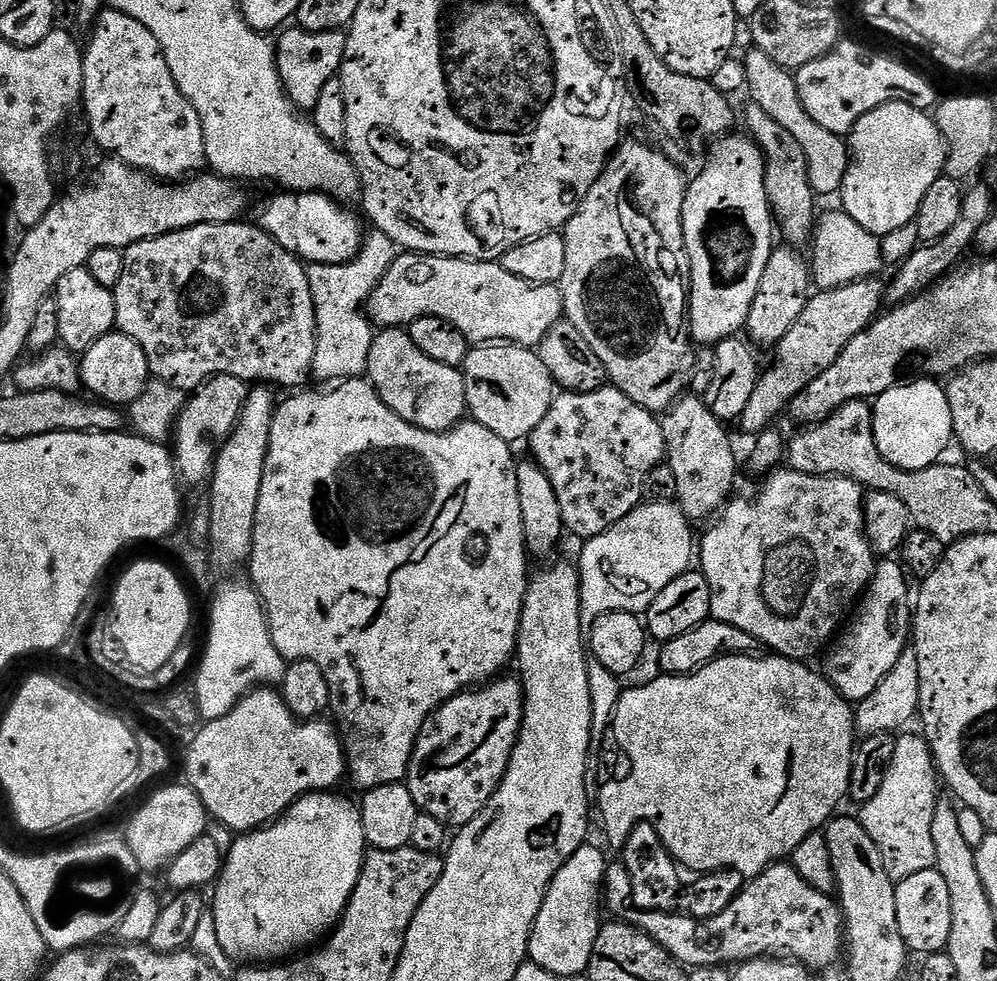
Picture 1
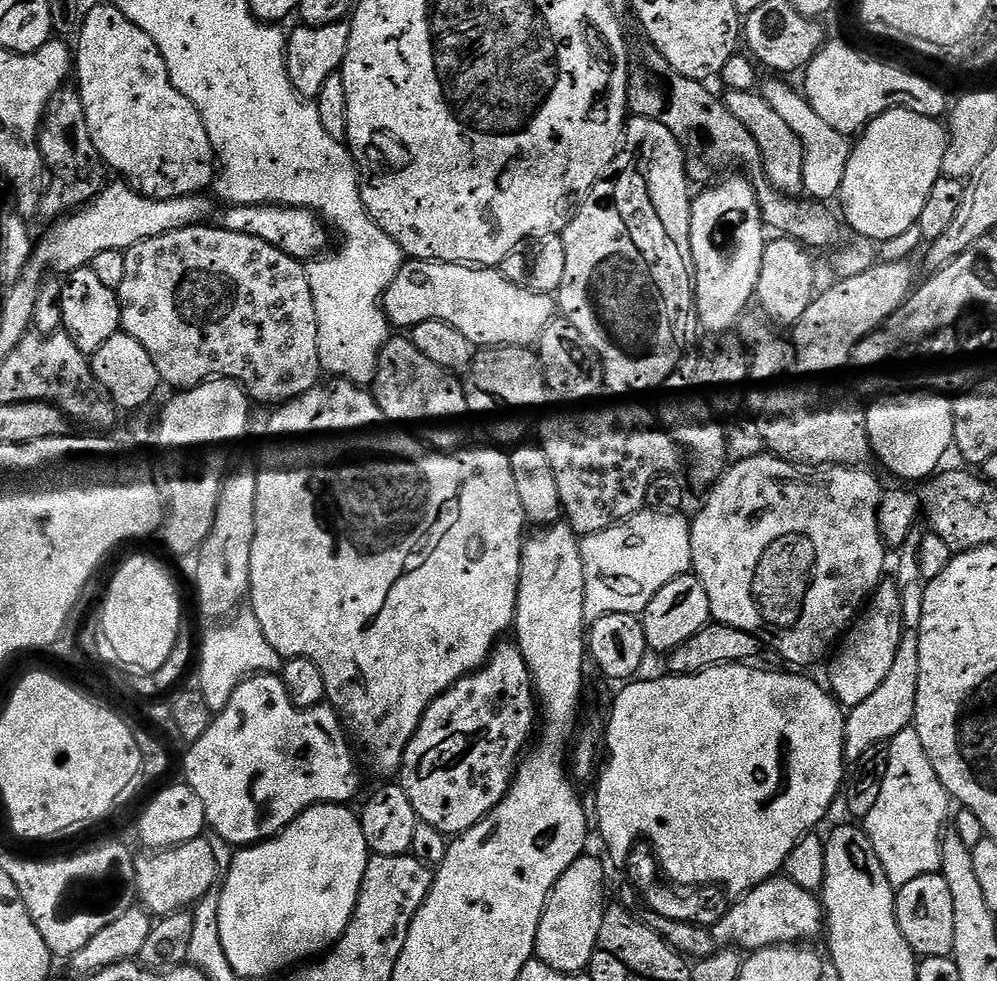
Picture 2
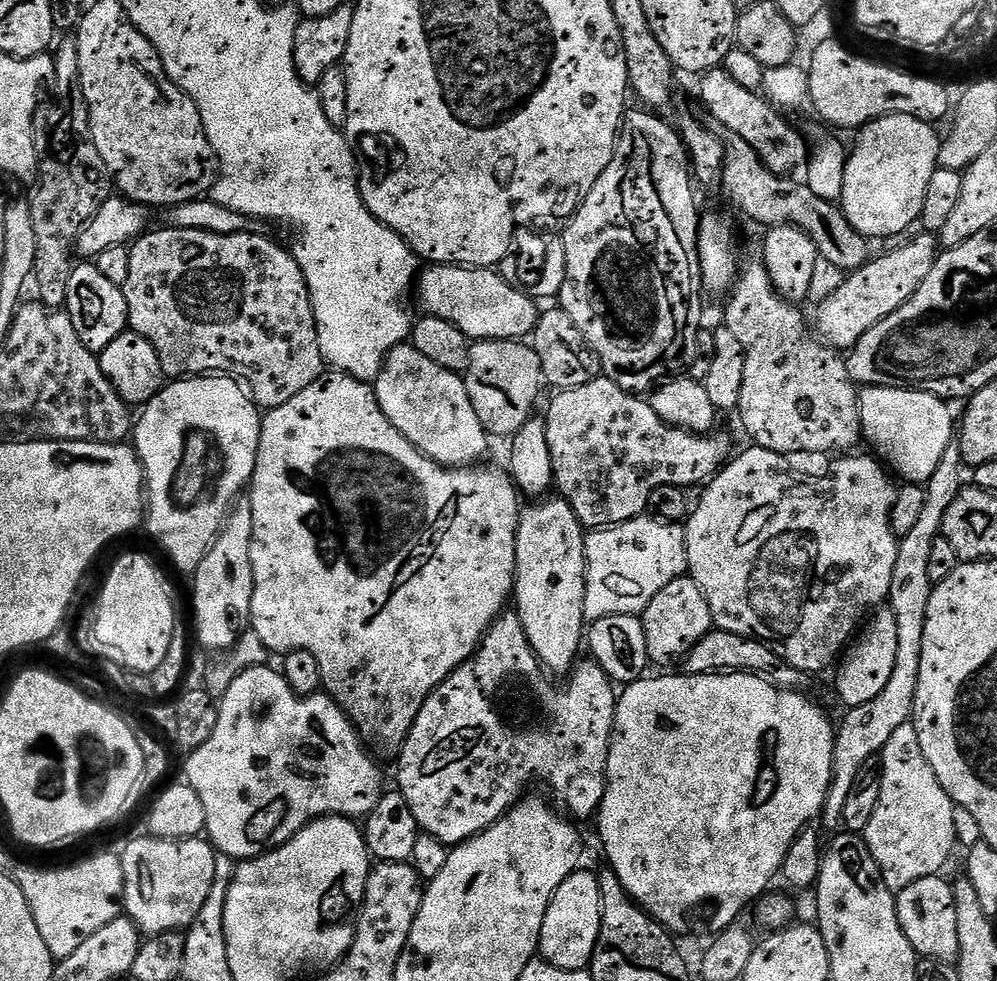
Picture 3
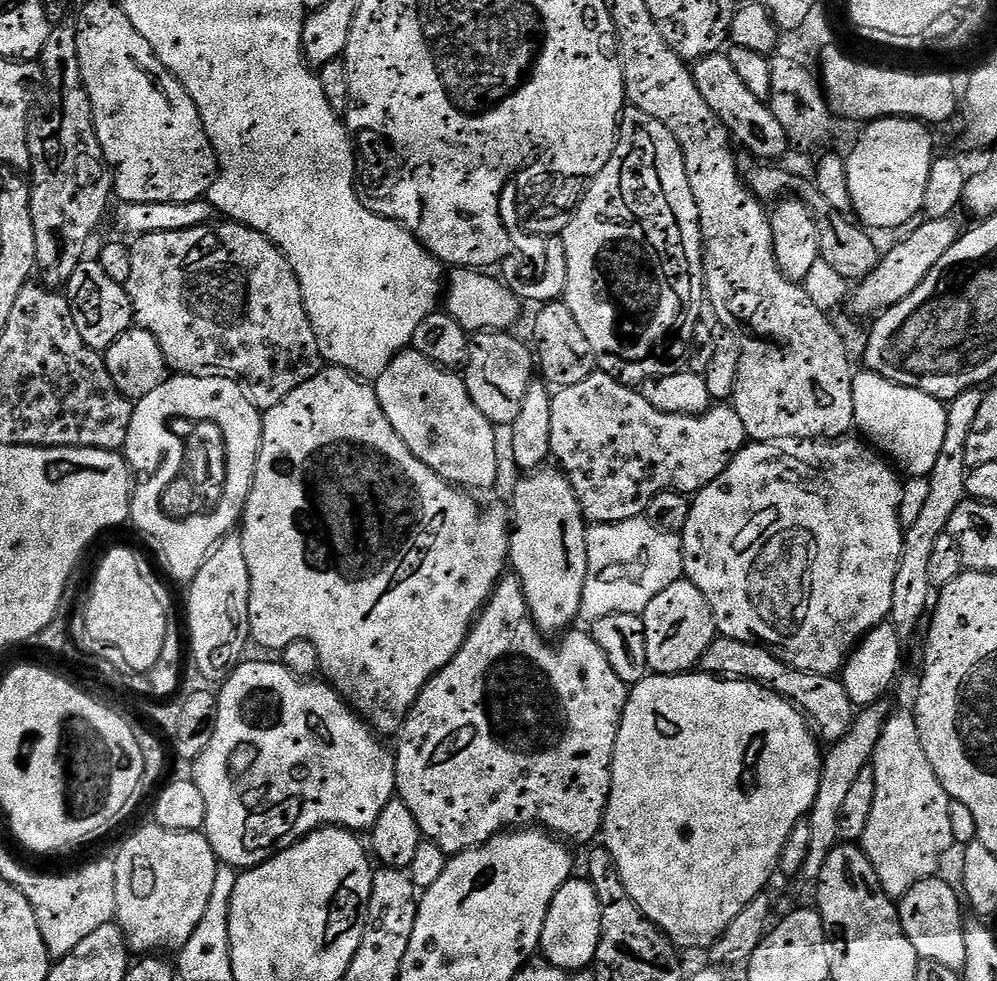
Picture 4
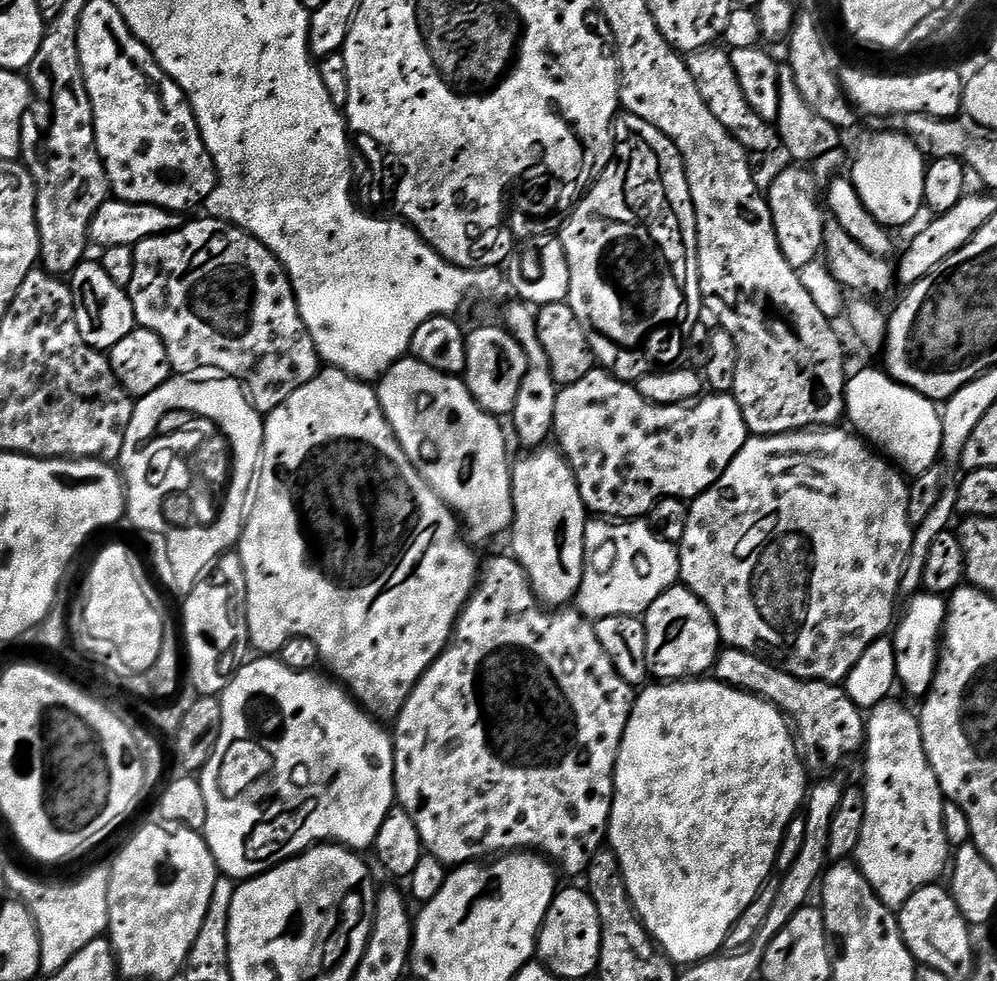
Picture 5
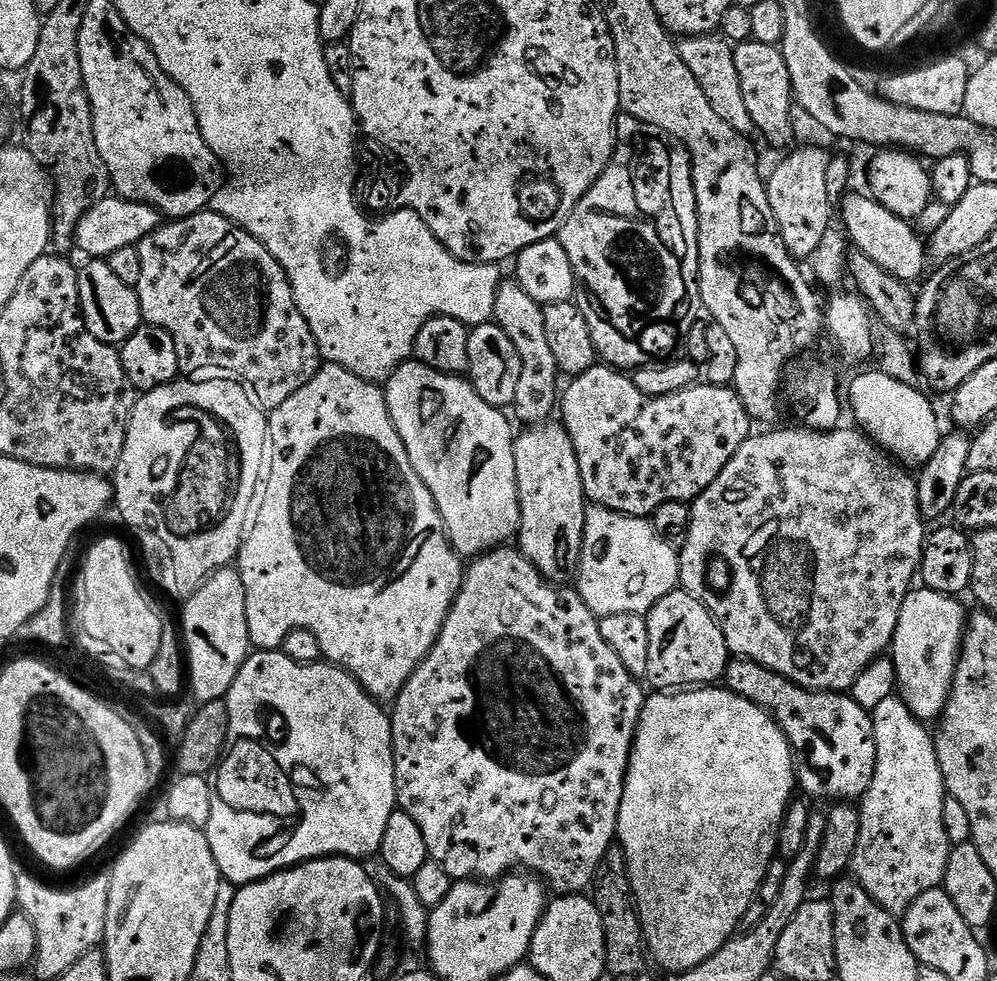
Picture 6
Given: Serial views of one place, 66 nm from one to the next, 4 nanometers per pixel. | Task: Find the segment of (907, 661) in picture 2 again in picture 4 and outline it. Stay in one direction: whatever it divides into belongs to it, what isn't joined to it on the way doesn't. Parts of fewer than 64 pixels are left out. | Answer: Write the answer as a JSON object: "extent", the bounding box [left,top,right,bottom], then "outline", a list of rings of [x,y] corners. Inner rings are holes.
{"extent":[802,390,981,882],"outline":[[[976,390],[964,392],[947,405],[946,438],[942,441],[942,454],[938,454],[932,475],[927,477],[930,486],[928,501],[918,522],[914,522],[914,526],[910,526],[904,533],[904,553],[898,566],[898,575],[894,577],[894,602],[890,617],[890,622],[904,642],[908,642],[915,634],[920,619],[929,615],[934,600],[934,590],[930,586],[930,554],[934,551],[934,542],[938,542],[938,538],[948,531],[954,510],[958,510],[966,498],[964,487],[970,471],[966,466],[966,438],[970,438],[972,433],[974,414],[978,414],[981,397],[981,393]],[[881,702],[861,707],[853,715],[852,725],[848,727],[846,735],[835,741],[829,747],[832,749],[829,752],[827,749],[826,755],[823,757],[818,798],[814,798],[814,806],[806,817],[810,826],[810,851],[806,854],[802,876],[809,882],[819,880],[822,866],[826,866],[826,858],[830,858],[836,845],[841,843],[838,830],[840,811],[846,802],[852,784],[858,779],[858,774],[862,774],[862,770],[872,763],[872,755],[876,753],[878,740],[882,738],[882,732],[890,715],[890,708],[887,708],[886,705],[887,703]]]}

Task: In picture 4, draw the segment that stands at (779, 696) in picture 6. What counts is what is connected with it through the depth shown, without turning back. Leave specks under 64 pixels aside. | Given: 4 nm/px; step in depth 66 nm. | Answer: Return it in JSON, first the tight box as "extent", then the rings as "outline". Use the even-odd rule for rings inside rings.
{"extent":[699,635,854,742],"outline":[[[717,635],[700,659],[699,671],[710,676],[731,678],[734,680],[752,680],[777,692],[785,700],[791,700],[805,717],[810,721],[811,727],[818,730],[819,735],[825,736],[828,742],[835,742],[843,738],[852,725],[854,705],[852,699],[846,694],[843,679],[836,676],[823,676],[817,672],[800,672],[797,668],[790,668],[770,650],[750,642],[738,642],[734,638]]]}

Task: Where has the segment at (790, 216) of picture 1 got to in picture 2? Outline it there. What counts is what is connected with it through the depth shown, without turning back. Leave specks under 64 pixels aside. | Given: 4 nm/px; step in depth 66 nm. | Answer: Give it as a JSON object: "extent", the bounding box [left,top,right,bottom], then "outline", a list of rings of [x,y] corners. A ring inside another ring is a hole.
{"extent":[723,91,804,196],"outline":[[[759,91],[728,92],[723,101],[730,114],[734,114],[734,118],[738,118],[738,122],[742,122],[746,130],[750,130],[750,138],[758,142],[758,150],[762,150],[762,162],[768,181],[787,196],[800,196],[804,192],[802,182],[804,151],[802,142],[798,142],[798,134],[790,130],[790,125],[770,107],[770,102]]]}

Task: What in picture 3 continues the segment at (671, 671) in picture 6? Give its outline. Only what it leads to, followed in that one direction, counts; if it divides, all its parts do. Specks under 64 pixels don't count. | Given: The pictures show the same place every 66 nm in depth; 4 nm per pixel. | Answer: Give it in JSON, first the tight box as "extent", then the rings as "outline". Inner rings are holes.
{"extent":[642,574,714,665],"outline":[[[687,574],[672,580],[670,586],[662,589],[644,609],[642,619],[646,630],[646,650],[653,665],[668,664],[671,660],[683,661],[688,651],[714,628],[710,606],[702,590]]]}

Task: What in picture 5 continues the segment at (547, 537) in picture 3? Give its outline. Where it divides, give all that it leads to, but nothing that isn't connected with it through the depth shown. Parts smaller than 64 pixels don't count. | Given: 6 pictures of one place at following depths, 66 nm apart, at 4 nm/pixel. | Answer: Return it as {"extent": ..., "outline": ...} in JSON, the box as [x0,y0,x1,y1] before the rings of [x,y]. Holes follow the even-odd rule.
{"extent":[511,447,590,605],"outline":[[[559,447],[537,448],[512,464],[512,501],[511,555],[526,570],[541,604],[571,605],[584,577],[584,539],[590,513],[582,502],[582,494],[578,494],[572,468]]]}

